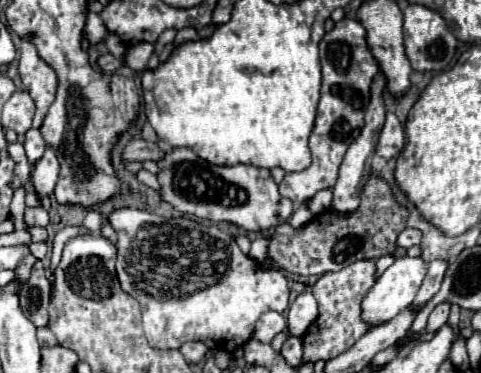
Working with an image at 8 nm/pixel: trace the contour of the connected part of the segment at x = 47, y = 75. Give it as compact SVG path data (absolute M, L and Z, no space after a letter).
M23 41L21 43L21 57L19 57L19 75L23 85L29 89L37 111L33 117L33 127L39 129L47 109L51 107L51 103L55 101L55 93L57 93L57 73L51 65L47 65L39 55L35 45Z

